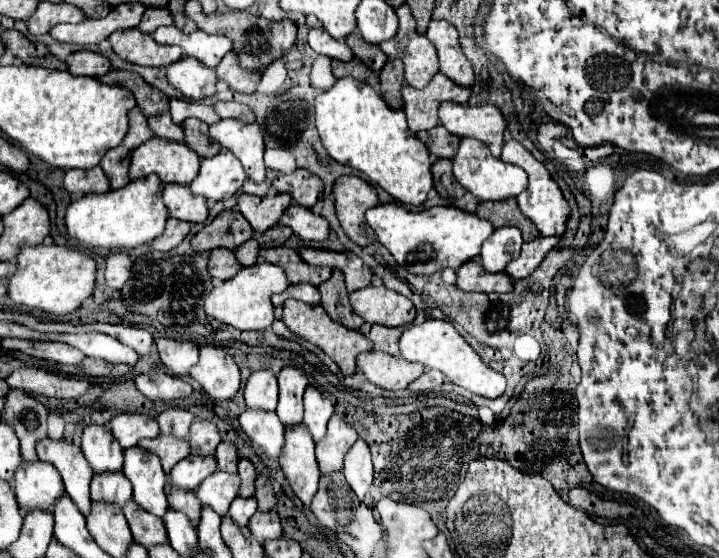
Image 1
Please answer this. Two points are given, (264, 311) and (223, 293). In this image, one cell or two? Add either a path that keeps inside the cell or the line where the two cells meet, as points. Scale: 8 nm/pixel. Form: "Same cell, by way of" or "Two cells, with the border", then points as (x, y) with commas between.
Same cell, by way of (244, 306)

